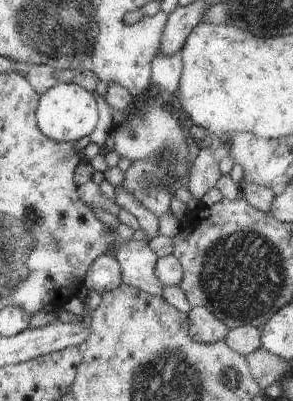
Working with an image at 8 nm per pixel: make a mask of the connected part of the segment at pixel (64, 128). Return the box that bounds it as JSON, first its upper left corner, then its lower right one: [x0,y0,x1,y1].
[36,83,98,143]

